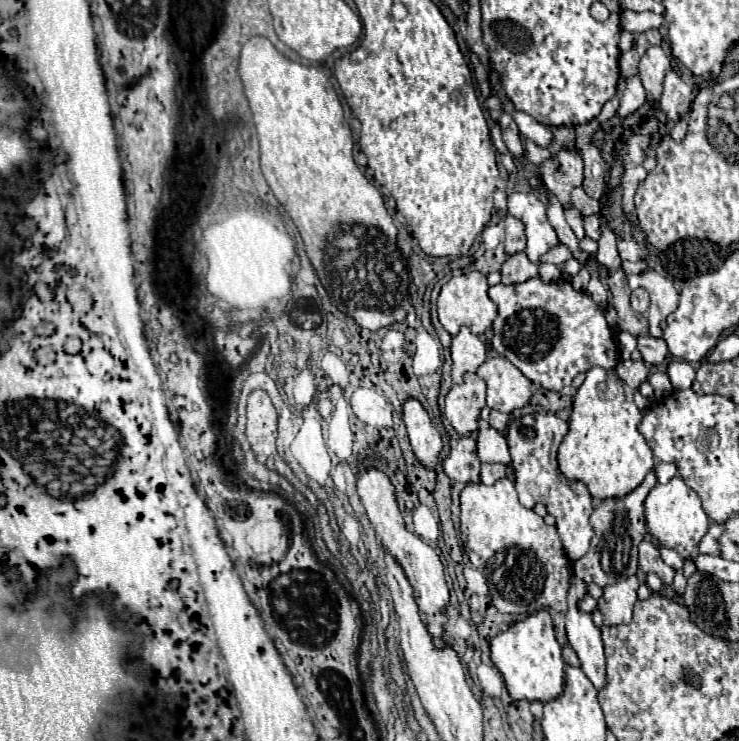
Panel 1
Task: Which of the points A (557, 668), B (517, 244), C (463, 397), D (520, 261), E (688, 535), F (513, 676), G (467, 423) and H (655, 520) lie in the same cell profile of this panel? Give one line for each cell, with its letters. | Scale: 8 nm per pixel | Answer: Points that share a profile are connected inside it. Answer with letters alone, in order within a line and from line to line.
A F
B
C G
D
E H

